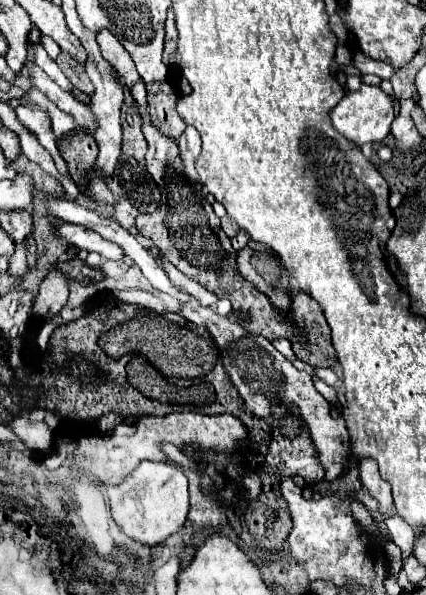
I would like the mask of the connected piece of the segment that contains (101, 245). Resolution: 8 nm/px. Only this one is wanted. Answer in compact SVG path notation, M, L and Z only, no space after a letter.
M53 222L53 234L61 240L65 240L69 246L75 246L79 250L87 250L87 252L97 252L103 258L111 258L111 260L121 260L123 258L123 250L101 238L97 232L77 226L77 224L69 224L69 222Z

